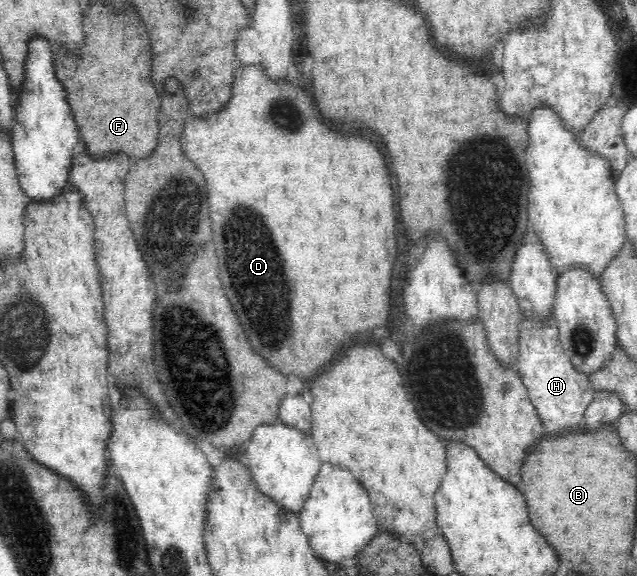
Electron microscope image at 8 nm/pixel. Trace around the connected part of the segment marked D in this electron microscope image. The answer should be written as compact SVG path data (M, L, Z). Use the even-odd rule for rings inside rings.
M236 64L230 101L215 112L201 116L193 115L185 124L181 133L182 149L185 150L186 156L200 167L208 183L214 243L218 251L218 261L222 263L220 279L224 283L226 295L230 297L230 303L234 305L234 311L238 313L238 319L242 321L242 327L248 333L250 343L254 345L258 354L270 361L270 364L282 371L286 377L312 377L318 371L318 367L330 361L334 353L340 347L344 347L344 341L348 337L366 337L376 325L384 325L384 321L388 319L388 309L384 307L390 307L390 277L394 259L397 257L396 209L392 179L382 149L376 141L362 133L346 133L340 131L336 125L326 123L300 83L292 83L288 76L270 77L266 68L261 65Z

